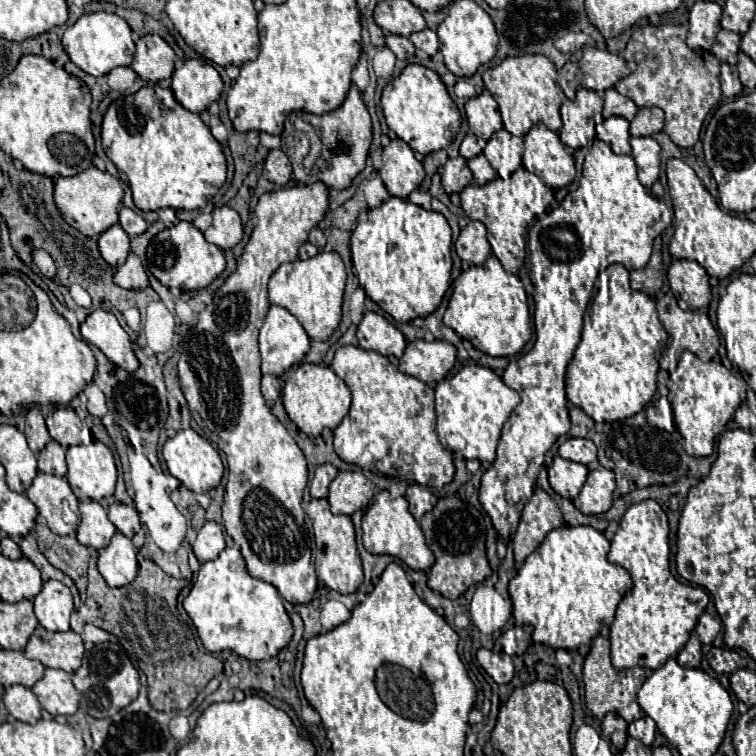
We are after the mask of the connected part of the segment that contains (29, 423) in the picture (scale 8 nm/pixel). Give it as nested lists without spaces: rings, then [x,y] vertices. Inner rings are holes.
[[[31,408],[25,416],[25,436],[27,436],[27,442],[29,442],[29,448],[37,454],[49,440],[49,432],[47,432],[47,426],[45,426],[45,418],[41,416],[39,408]]]

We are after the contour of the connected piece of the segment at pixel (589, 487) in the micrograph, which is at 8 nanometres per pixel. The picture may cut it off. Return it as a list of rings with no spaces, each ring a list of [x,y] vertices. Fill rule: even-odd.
[[[599,466],[597,470],[589,472],[587,482],[579,492],[581,512],[583,514],[603,514],[613,504],[613,490],[615,490],[615,476],[611,470]]]

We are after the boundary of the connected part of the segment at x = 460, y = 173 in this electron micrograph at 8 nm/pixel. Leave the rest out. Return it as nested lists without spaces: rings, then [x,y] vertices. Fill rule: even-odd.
[[[461,156],[449,158],[441,170],[441,182],[443,182],[443,188],[447,194],[461,192],[465,186],[469,186],[473,182],[473,176],[467,166],[467,160]]]

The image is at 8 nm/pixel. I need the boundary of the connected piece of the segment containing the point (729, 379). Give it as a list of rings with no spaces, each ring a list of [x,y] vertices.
[[[693,352],[681,356],[674,372],[670,374],[668,399],[673,406],[675,426],[683,436],[683,446],[691,456],[709,456],[713,442],[723,426],[733,418],[737,406],[746,397],[747,385],[744,380],[730,372],[721,360],[699,360]]]

